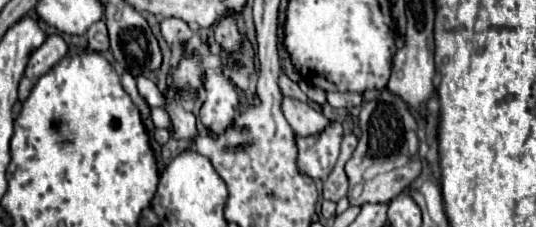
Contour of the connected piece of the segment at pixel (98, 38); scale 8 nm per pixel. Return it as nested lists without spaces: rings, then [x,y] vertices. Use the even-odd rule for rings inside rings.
[[[103,19],[94,23],[87,32],[88,48],[97,52],[109,50],[109,38]]]

